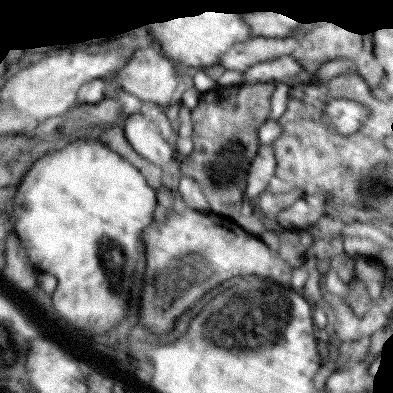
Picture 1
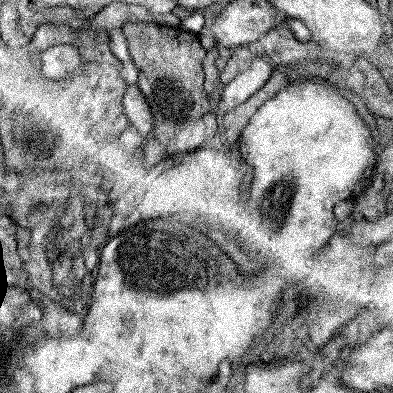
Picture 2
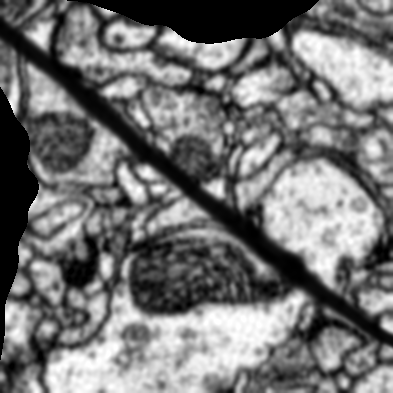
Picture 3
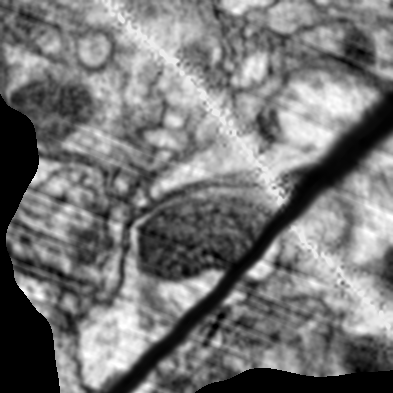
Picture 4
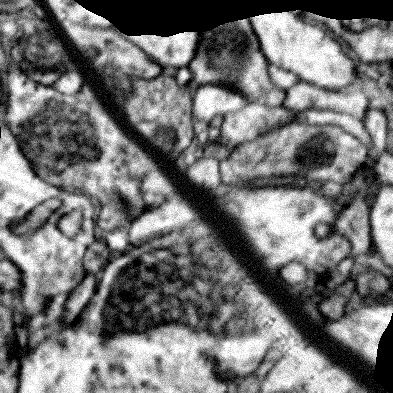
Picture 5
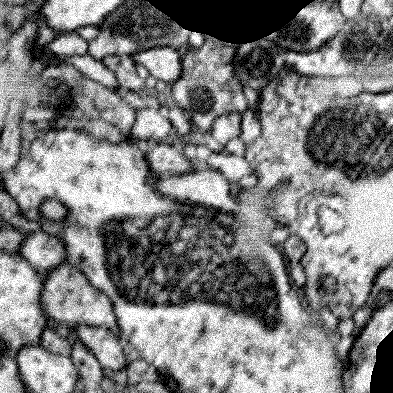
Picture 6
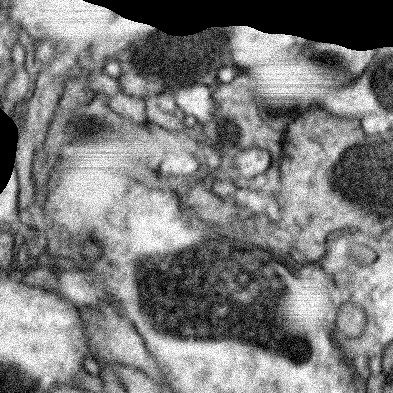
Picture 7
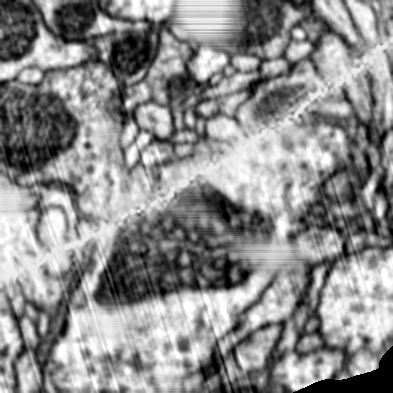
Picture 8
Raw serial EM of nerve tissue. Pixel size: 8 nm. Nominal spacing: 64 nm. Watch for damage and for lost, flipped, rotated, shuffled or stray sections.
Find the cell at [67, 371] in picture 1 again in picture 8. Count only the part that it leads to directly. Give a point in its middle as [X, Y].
[302, 373]

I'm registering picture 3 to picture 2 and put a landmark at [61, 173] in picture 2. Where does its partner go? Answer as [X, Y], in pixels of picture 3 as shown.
[81, 184]

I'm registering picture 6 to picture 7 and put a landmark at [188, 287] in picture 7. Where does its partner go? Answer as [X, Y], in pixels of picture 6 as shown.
[159, 251]

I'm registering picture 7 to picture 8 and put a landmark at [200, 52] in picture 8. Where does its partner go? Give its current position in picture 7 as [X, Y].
[207, 94]

